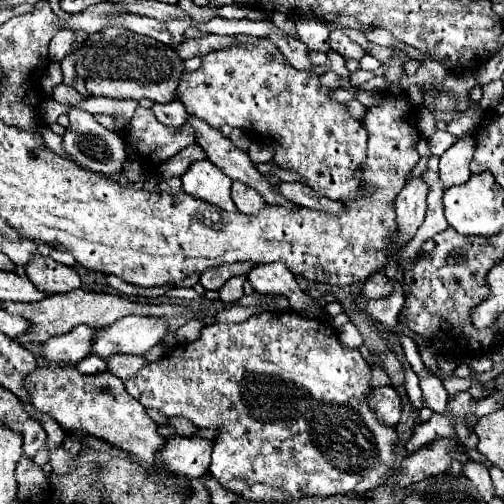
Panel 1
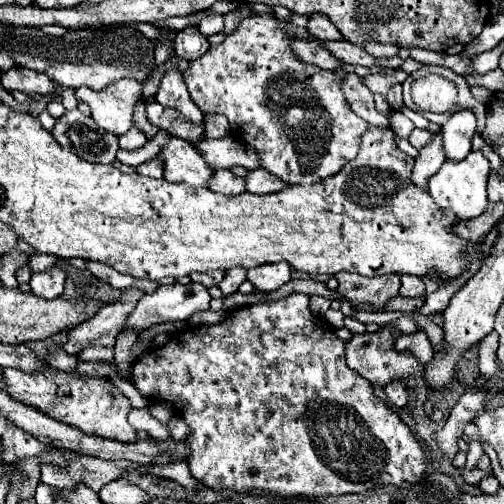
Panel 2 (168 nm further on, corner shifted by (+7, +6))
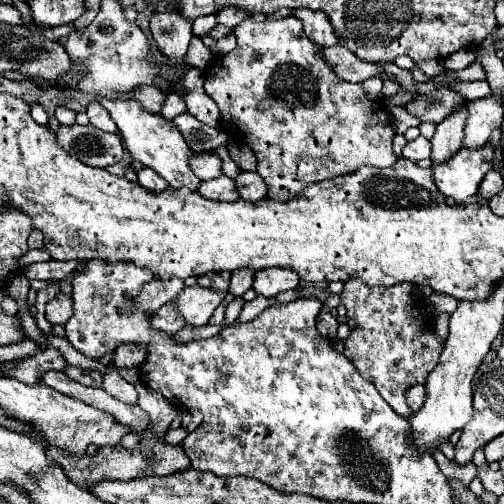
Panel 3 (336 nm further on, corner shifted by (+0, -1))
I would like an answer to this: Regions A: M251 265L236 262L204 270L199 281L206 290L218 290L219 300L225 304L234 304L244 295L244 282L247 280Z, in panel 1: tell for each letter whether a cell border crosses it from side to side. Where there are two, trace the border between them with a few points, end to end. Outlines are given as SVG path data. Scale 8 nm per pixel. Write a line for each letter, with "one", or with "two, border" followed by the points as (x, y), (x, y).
A: two, border (246, 275), (240, 274), (230, 277), (219, 288), (219, 291)

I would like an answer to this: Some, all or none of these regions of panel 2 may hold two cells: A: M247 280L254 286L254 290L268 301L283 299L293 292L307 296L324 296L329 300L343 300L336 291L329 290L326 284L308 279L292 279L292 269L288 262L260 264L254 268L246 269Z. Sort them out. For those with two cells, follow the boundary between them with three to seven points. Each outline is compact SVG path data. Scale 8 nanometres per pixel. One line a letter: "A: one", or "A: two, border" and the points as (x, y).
A: two, border (291, 279), (276, 290), (261, 294)

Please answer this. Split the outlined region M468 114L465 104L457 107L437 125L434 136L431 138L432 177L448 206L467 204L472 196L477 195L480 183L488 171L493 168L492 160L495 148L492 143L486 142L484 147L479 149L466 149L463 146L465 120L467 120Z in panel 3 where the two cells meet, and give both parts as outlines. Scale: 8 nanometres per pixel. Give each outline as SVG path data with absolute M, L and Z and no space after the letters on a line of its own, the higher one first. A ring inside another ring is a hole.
M463 104L437 125L434 136L431 138L433 164L445 163L462 148L465 136L465 120L467 120L468 114L467 107Z
M489 142L479 149L462 146L445 163L432 164L434 184L448 206L464 206L472 196L477 195L480 183L493 168L494 149Z

